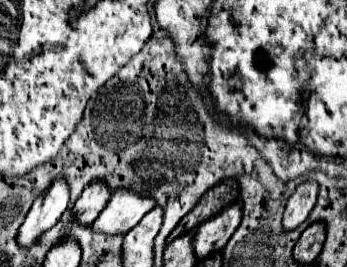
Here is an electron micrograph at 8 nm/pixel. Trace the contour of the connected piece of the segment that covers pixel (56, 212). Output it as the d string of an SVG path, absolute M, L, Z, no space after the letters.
M56 181L56 185L52 185L52 189L48 189L46 193L42 193L32 209L28 211L20 231L18 231L18 237L16 237L16 243L18 247L22 249L30 249L38 243L38 239L50 231L56 221L60 221L62 213L68 209L68 185L64 185L64 181Z

